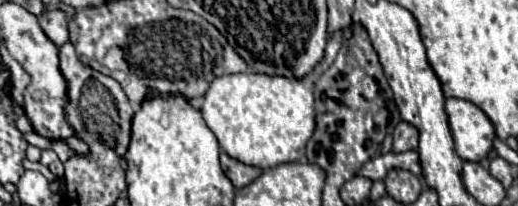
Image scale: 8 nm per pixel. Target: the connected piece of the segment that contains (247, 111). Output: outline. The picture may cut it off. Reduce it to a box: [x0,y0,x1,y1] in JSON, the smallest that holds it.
[201,31,341,169]

